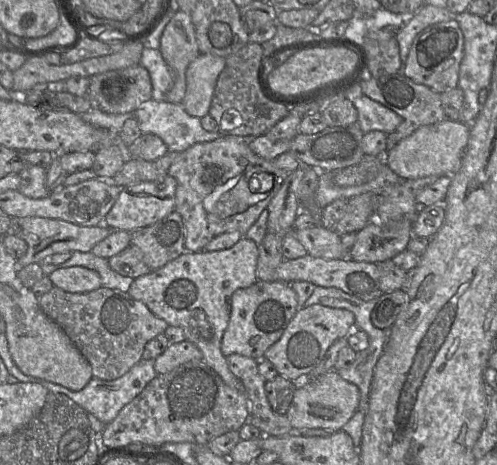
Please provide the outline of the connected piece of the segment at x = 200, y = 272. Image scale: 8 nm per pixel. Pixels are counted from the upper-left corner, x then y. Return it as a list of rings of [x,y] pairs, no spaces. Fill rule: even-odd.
[[[247,237],[224,250],[184,252],[165,266],[135,278],[128,290],[132,298],[144,303],[154,315],[182,328],[186,340],[201,351],[203,361],[226,385],[238,391],[243,391],[243,385],[228,368],[221,341],[229,323],[233,293],[258,281],[258,254],[258,245]]]

